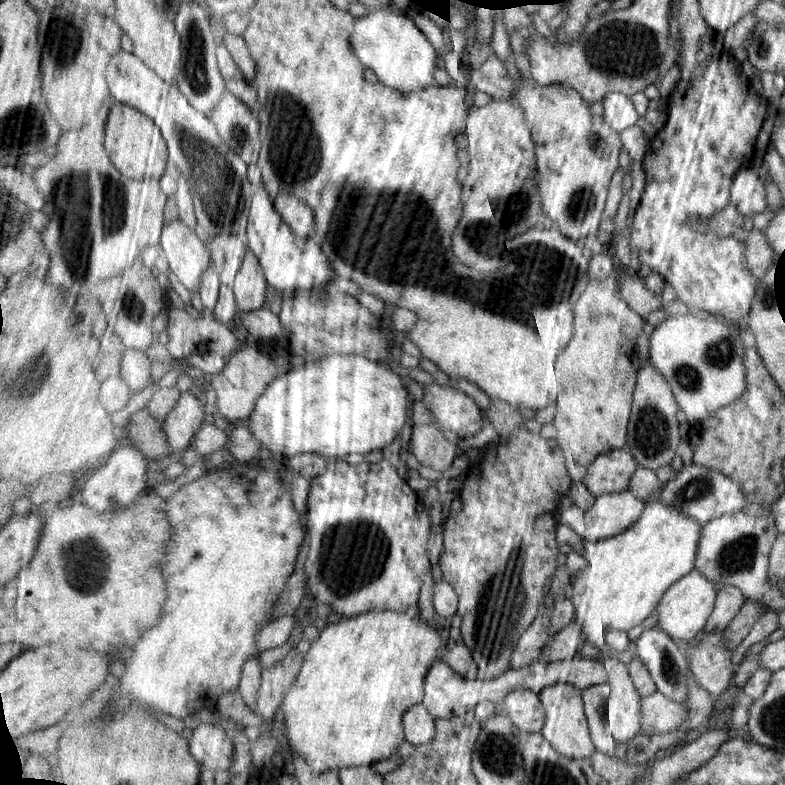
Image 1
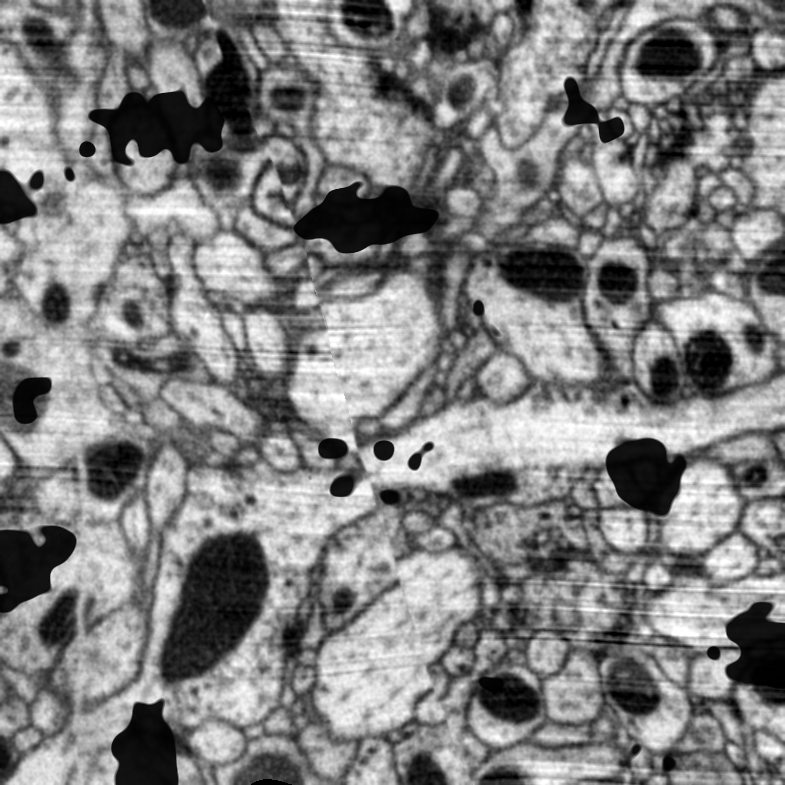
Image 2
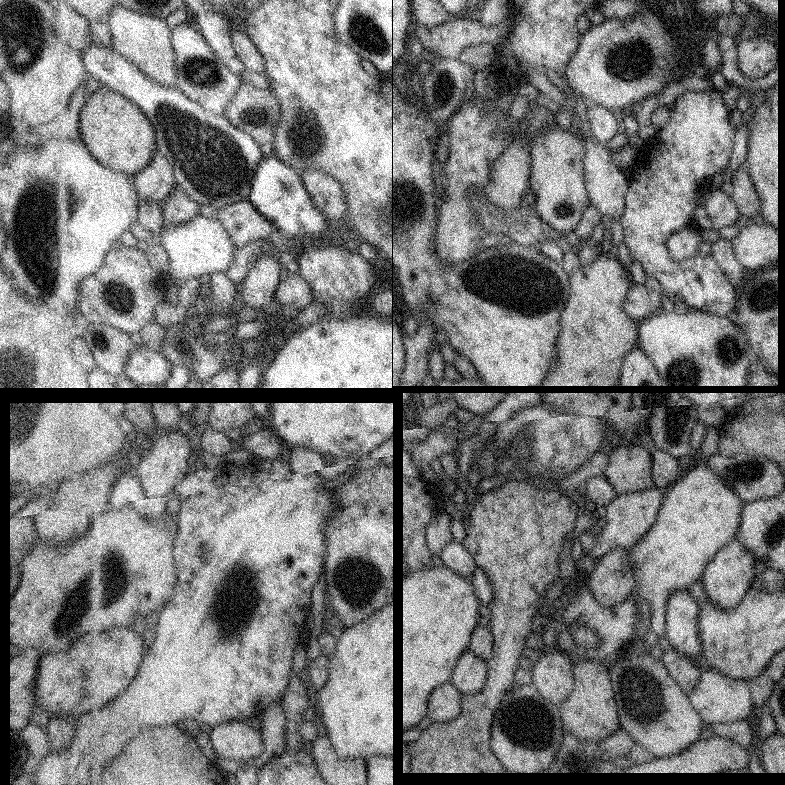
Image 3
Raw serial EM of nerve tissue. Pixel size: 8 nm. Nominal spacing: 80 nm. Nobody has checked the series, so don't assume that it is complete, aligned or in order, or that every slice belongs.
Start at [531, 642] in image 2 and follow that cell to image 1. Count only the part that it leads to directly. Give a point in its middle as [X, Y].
[527, 710]

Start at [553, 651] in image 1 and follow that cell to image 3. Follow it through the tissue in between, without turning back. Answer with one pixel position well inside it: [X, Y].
[615, 580]

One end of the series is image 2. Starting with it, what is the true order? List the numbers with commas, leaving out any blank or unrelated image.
2, 3, 1

